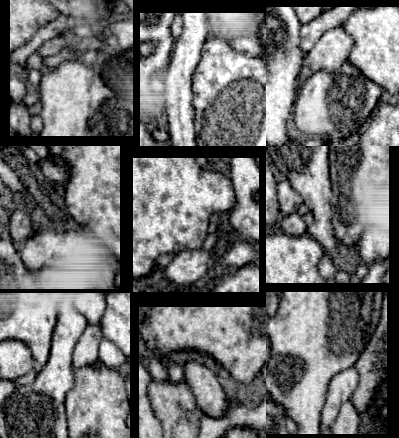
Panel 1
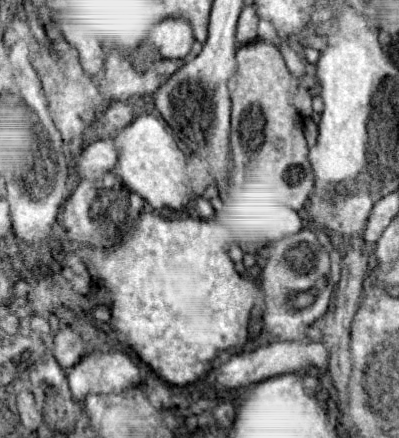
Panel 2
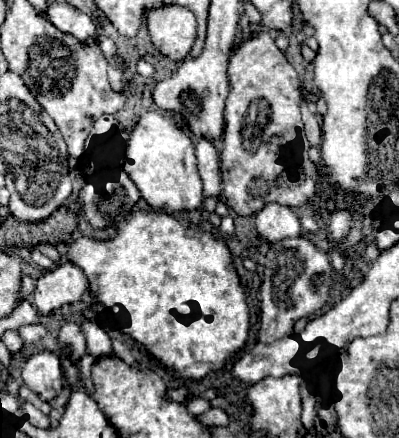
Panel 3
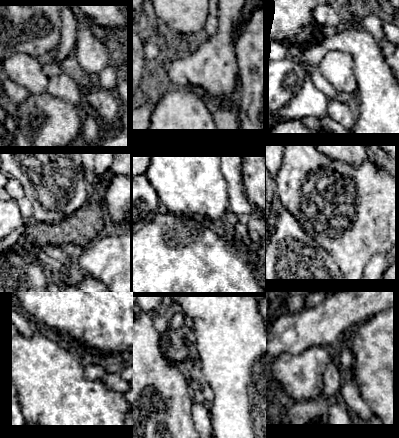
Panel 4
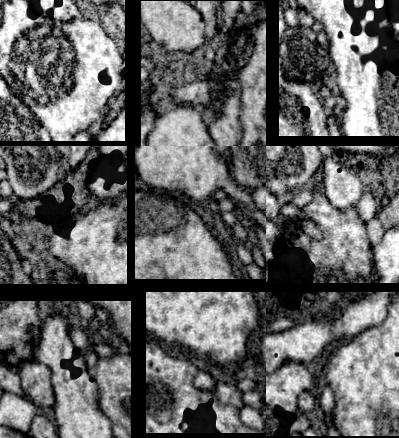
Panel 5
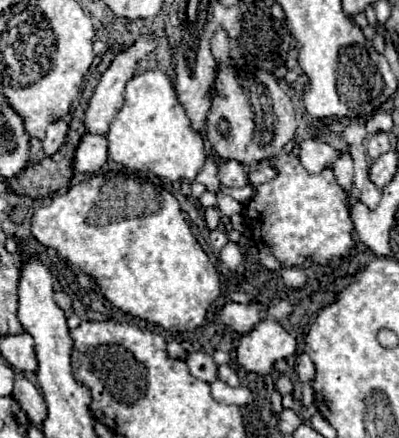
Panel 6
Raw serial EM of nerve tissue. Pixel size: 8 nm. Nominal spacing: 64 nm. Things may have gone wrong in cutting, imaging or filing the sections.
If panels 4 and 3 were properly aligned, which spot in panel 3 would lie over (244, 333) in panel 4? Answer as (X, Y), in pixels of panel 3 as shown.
(362, 49)

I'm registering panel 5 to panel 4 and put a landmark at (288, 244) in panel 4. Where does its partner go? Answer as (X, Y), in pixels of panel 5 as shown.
(1, 102)

